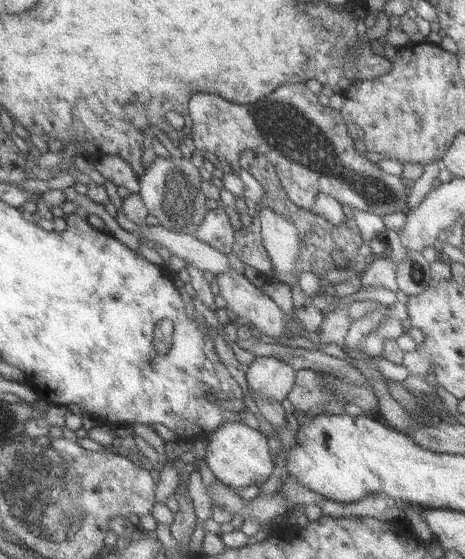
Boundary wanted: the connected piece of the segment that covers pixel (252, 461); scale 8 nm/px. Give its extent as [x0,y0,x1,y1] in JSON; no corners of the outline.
[204,422,274,489]

